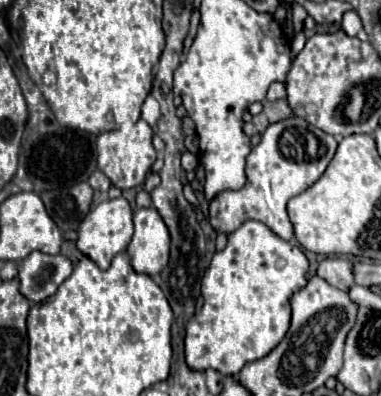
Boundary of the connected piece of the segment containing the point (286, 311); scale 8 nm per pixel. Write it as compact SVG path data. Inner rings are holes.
M246 221L228 237L224 251L216 253L210 269L202 279L204 307L186 325L186 363L190 369L216 369L220 375L238 375L240 369L256 359L266 357L286 335L290 327L290 293L306 285L308 259L294 243L282 241L260 221Z

